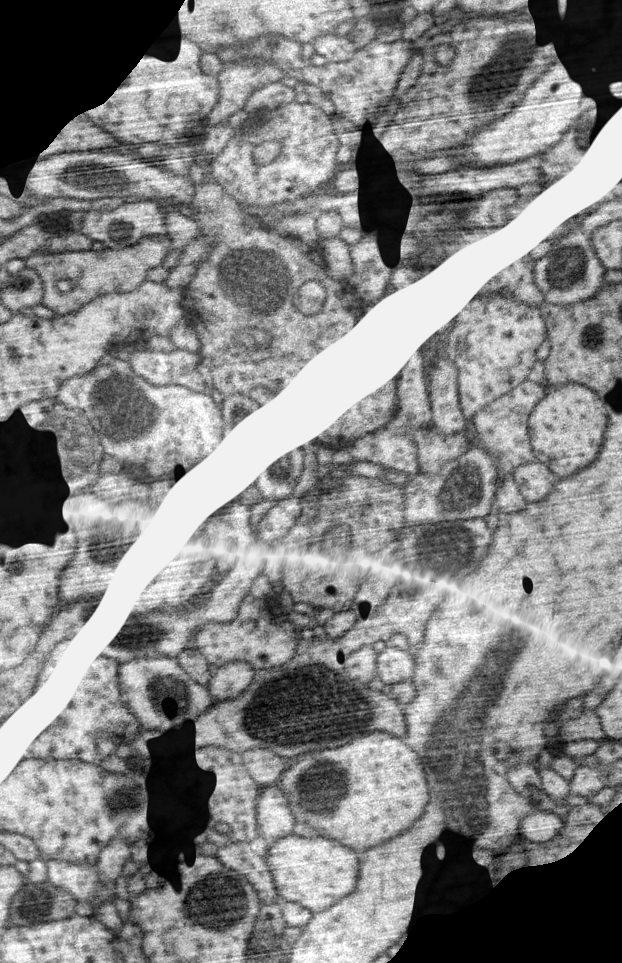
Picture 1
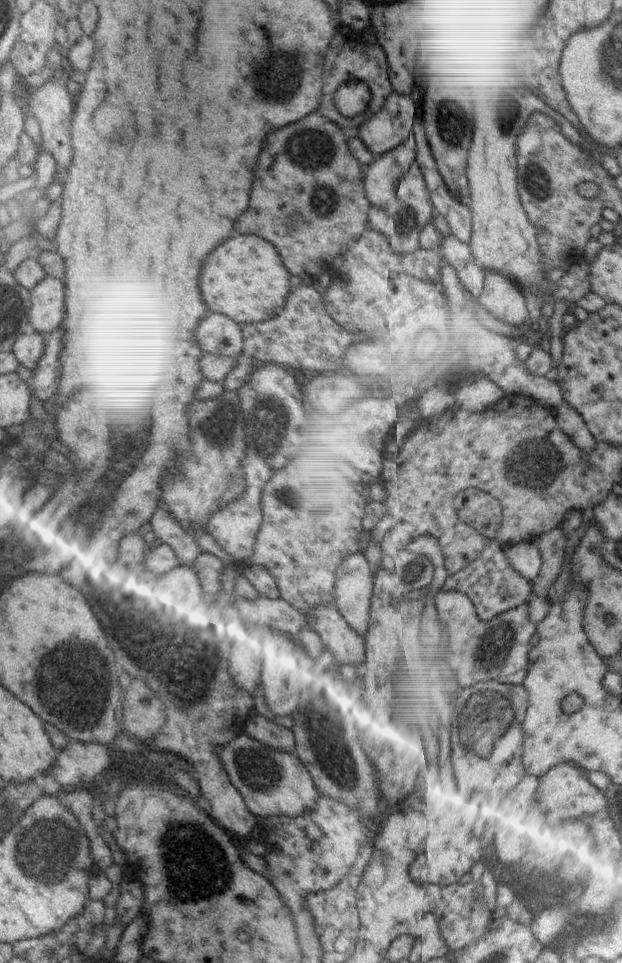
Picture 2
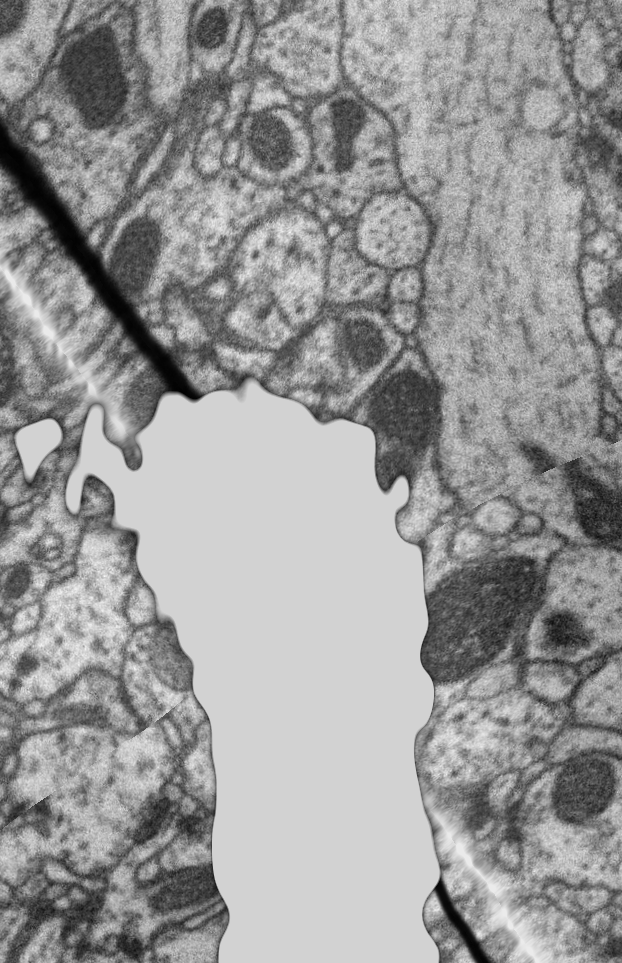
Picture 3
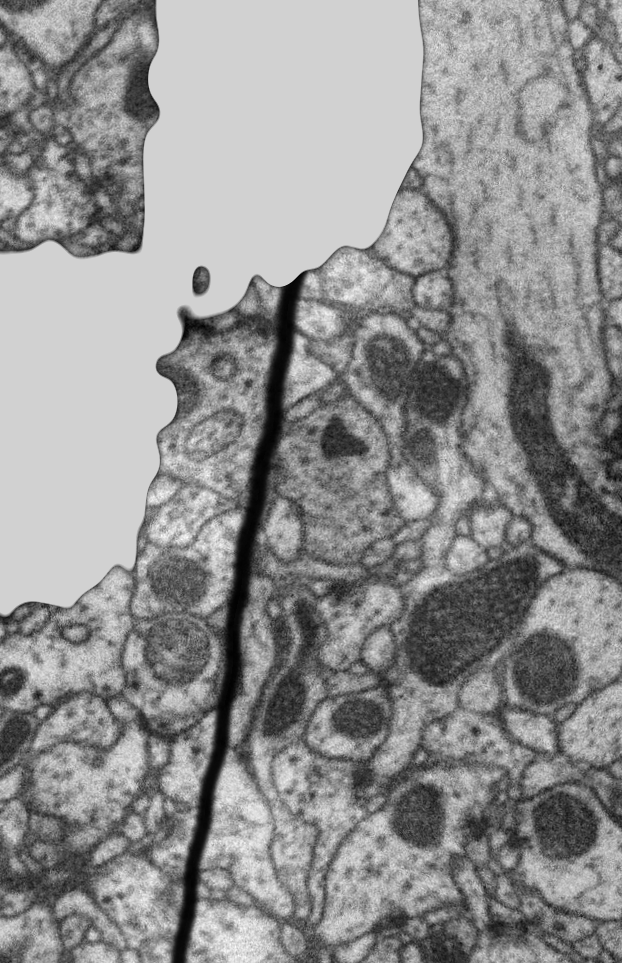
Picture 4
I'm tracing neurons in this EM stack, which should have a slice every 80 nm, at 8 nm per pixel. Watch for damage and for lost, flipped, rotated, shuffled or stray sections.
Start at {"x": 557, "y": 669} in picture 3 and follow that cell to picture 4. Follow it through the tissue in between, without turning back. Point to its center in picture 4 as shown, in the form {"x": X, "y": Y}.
{"x": 538, "y": 733}

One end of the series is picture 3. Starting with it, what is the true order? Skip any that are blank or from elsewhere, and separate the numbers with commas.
3, 1, 4, 2

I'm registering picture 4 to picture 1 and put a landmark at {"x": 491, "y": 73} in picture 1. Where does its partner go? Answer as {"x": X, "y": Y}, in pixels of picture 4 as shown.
{"x": 134, "y": 88}

